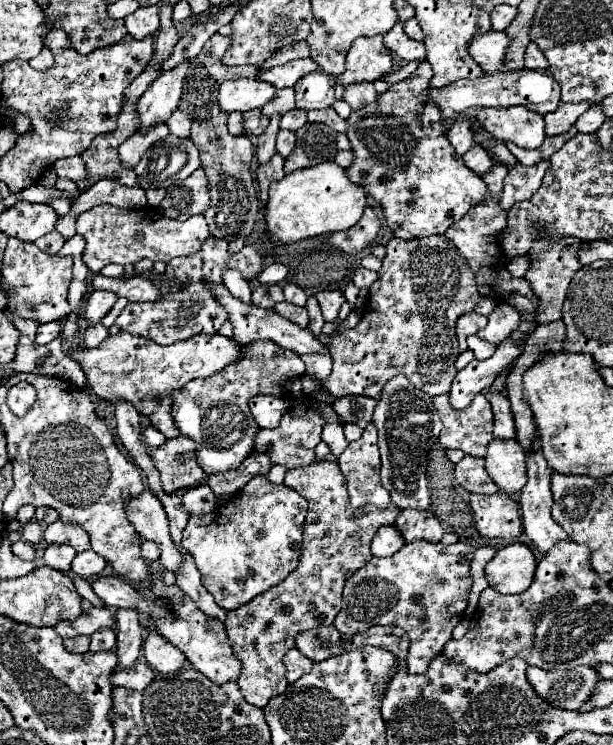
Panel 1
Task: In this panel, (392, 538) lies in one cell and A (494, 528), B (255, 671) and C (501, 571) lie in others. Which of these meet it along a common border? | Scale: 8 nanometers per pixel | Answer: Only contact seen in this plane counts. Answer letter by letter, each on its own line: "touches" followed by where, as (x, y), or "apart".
A: apart
B: touches (373, 536)
C: apart

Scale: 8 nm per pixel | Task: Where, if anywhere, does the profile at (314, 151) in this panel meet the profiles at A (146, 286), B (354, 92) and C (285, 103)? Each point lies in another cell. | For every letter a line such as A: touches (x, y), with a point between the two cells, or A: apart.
A: apart
B: apart
C: apart

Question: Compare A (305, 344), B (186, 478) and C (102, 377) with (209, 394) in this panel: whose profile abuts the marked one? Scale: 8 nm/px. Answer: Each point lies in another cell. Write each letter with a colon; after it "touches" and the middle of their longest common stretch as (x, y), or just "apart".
A: touches (274, 344)
B: touches (196, 452)
C: touches (193, 380)

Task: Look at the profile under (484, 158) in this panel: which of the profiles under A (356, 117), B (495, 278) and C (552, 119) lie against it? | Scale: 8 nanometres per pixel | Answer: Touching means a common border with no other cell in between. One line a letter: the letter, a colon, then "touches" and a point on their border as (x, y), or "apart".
A: touches (469, 167)
B: touches (487, 171)
C: apart

